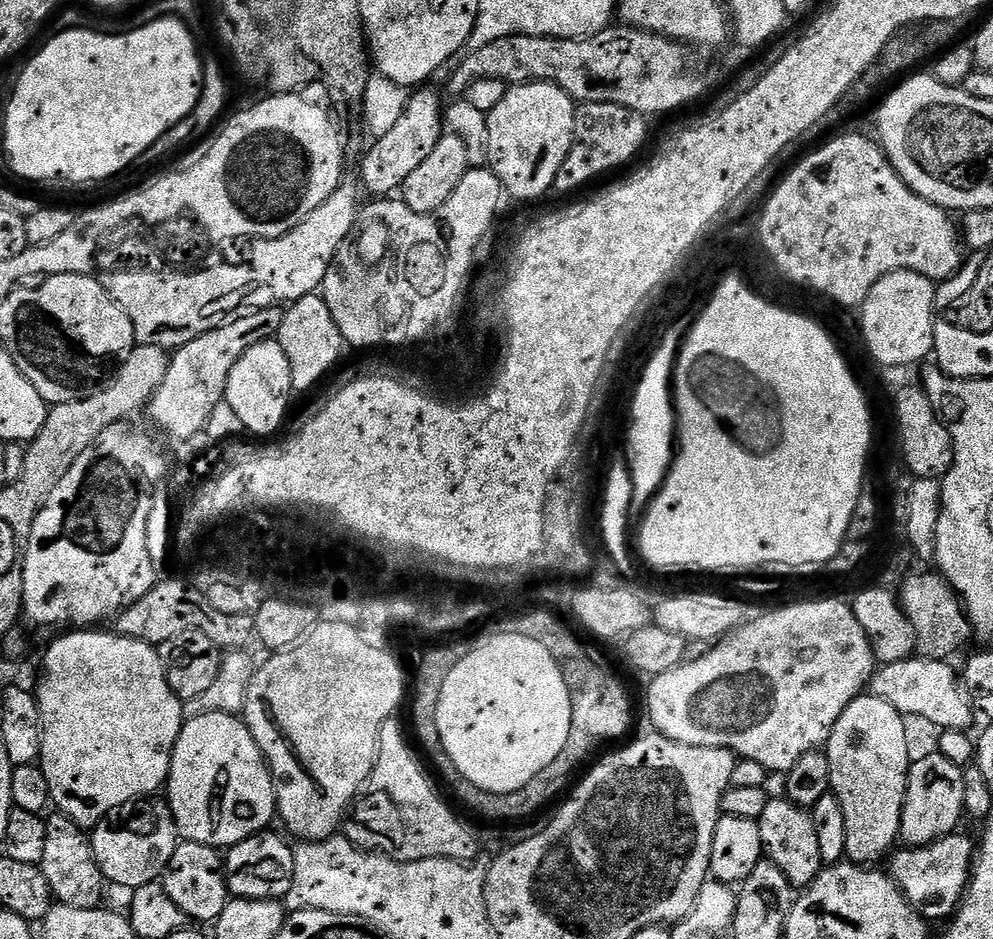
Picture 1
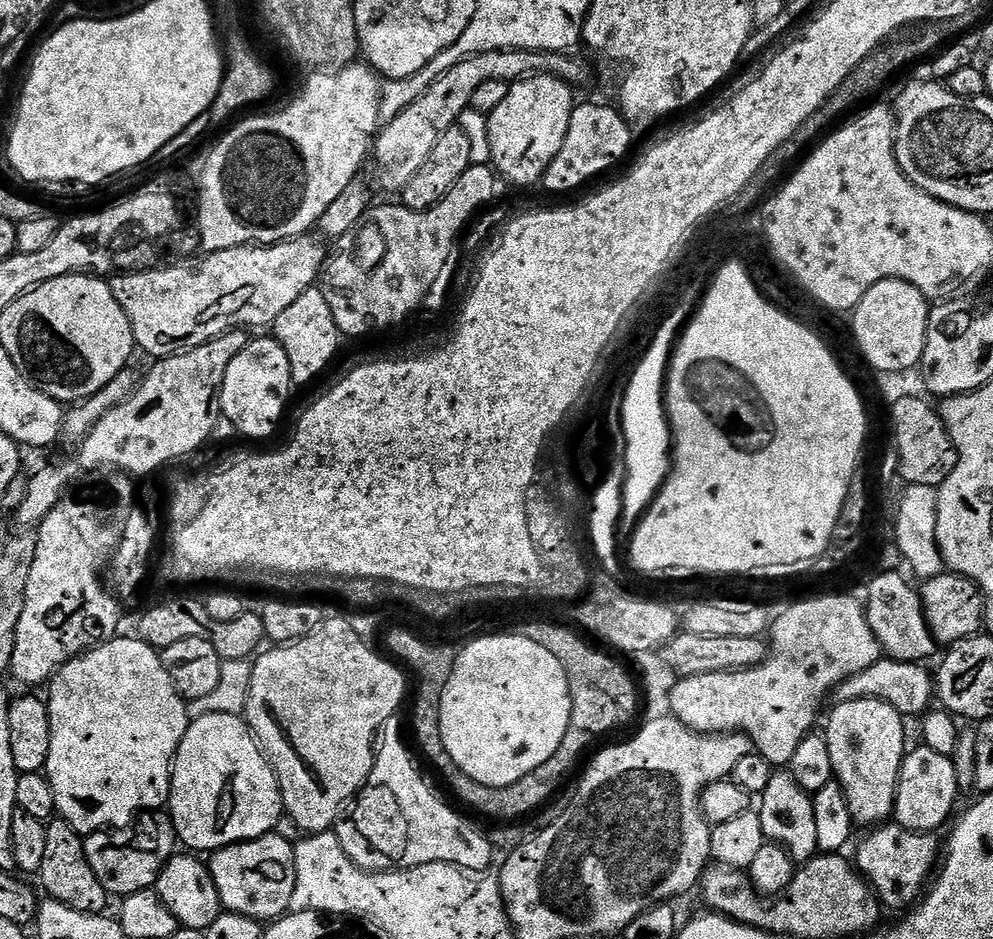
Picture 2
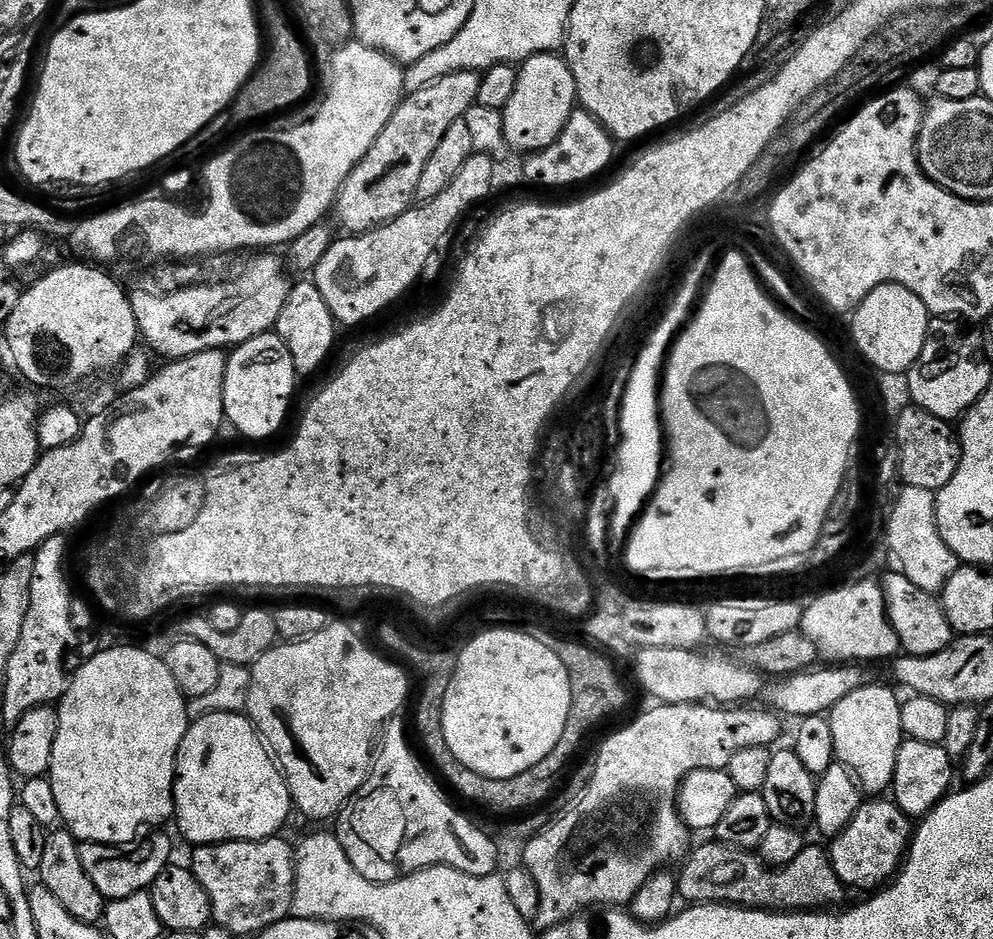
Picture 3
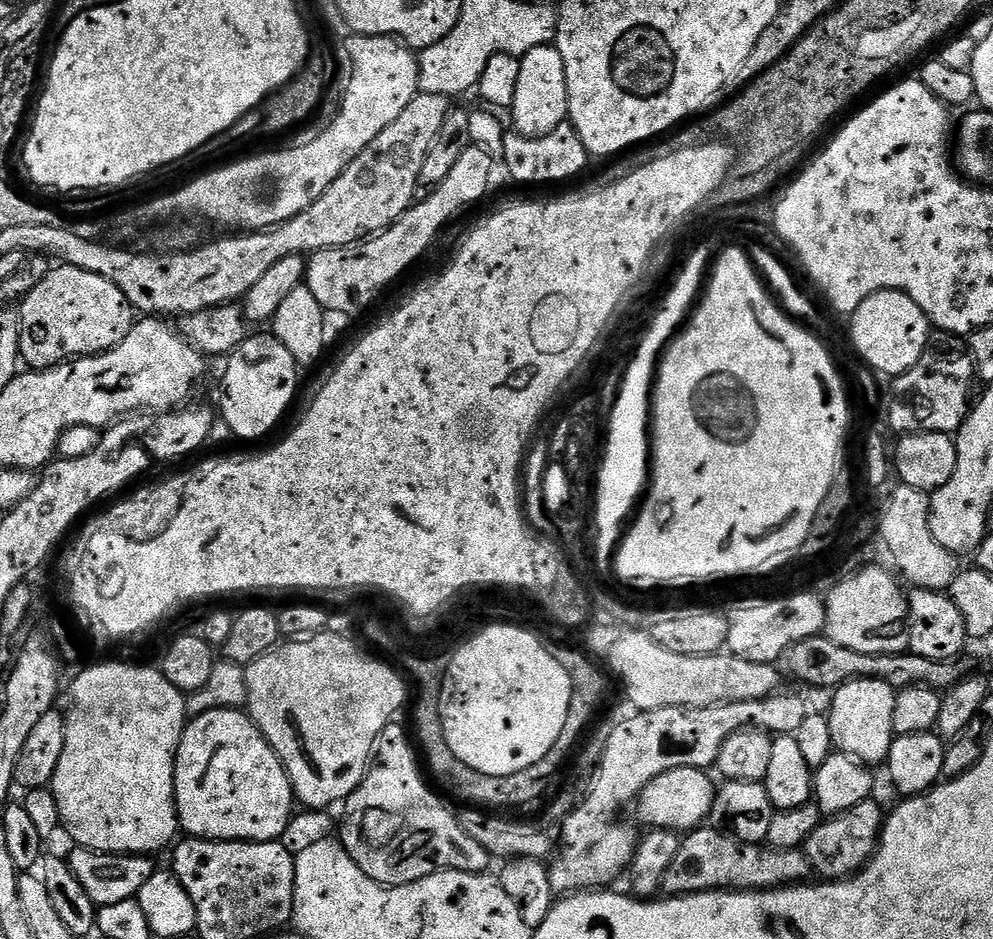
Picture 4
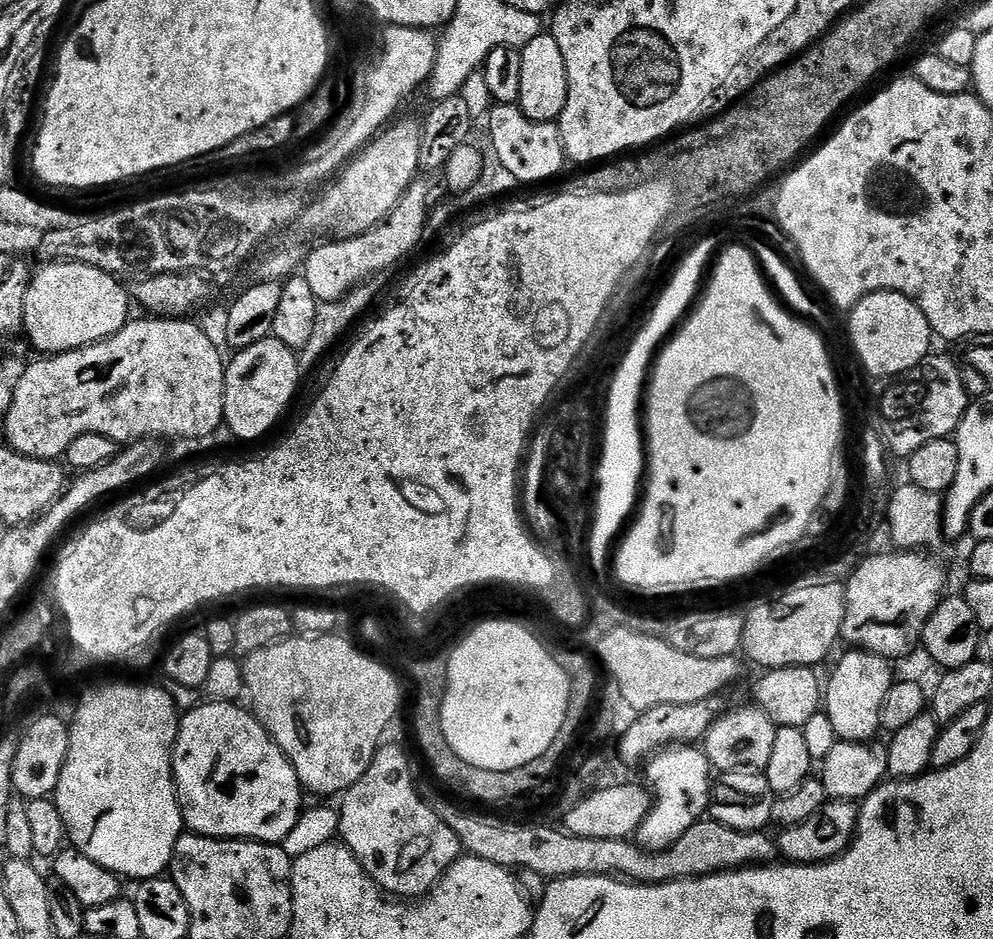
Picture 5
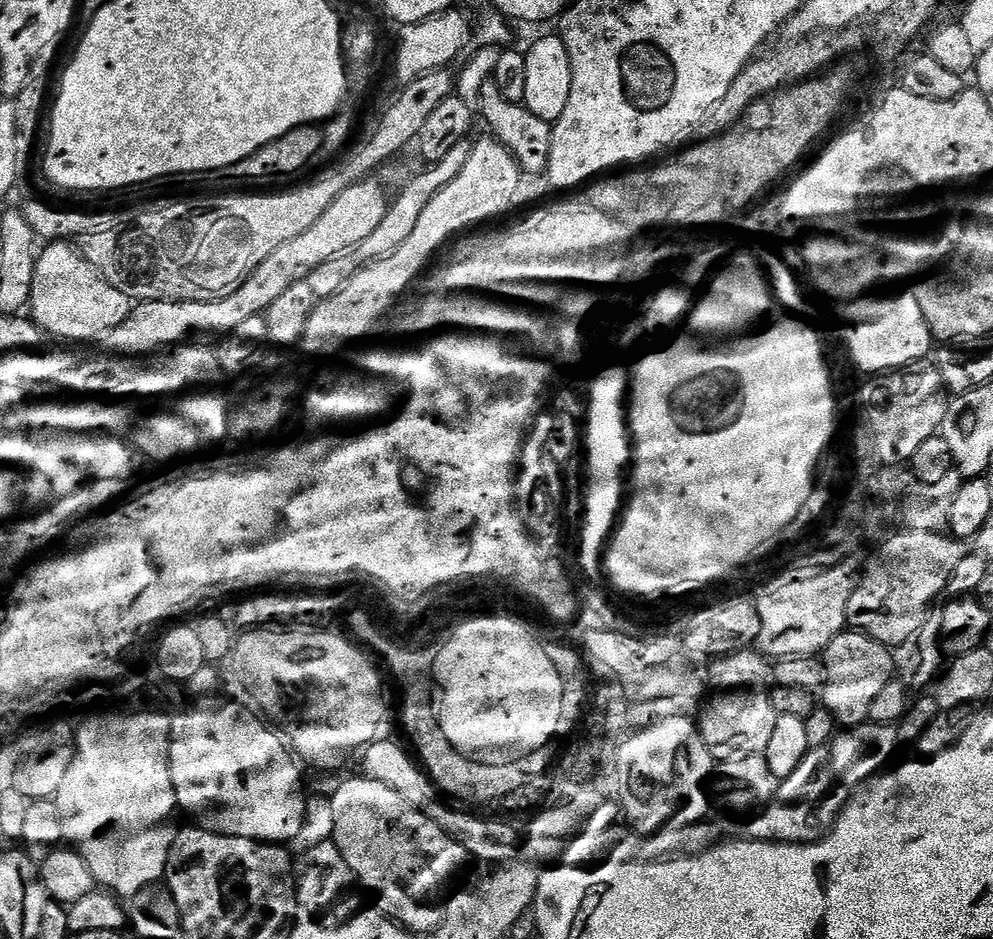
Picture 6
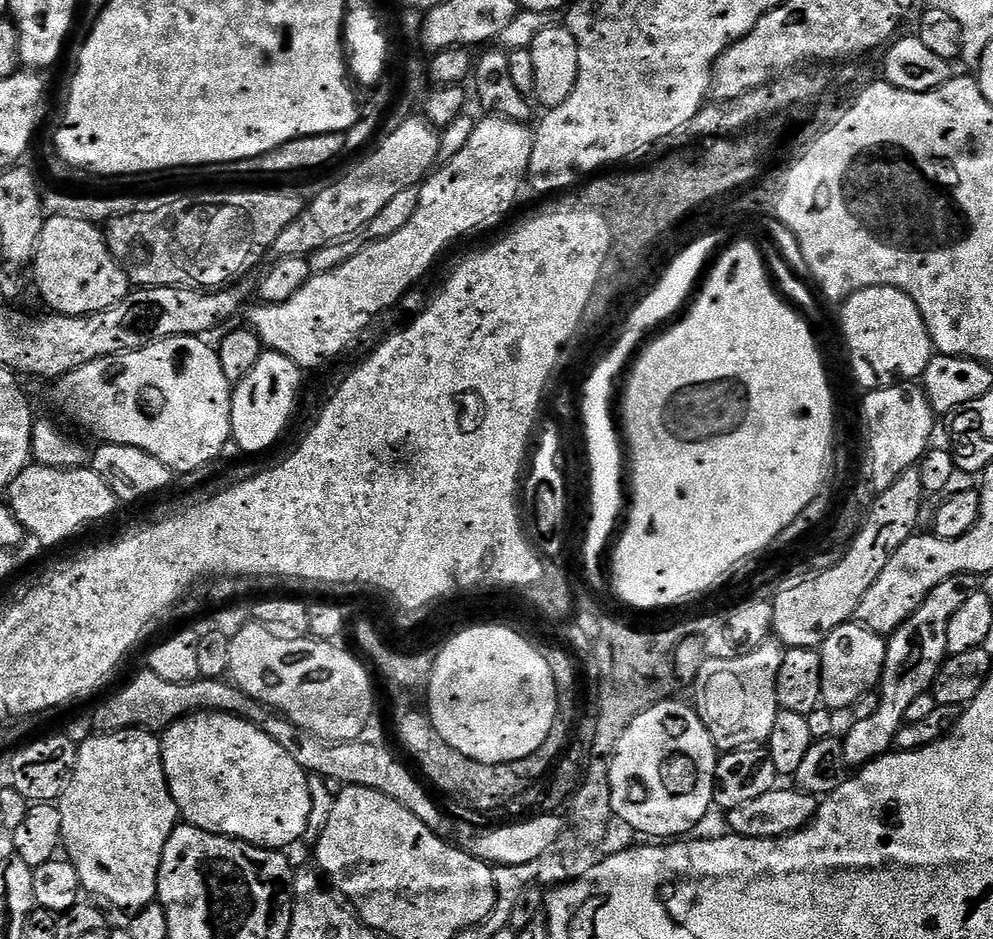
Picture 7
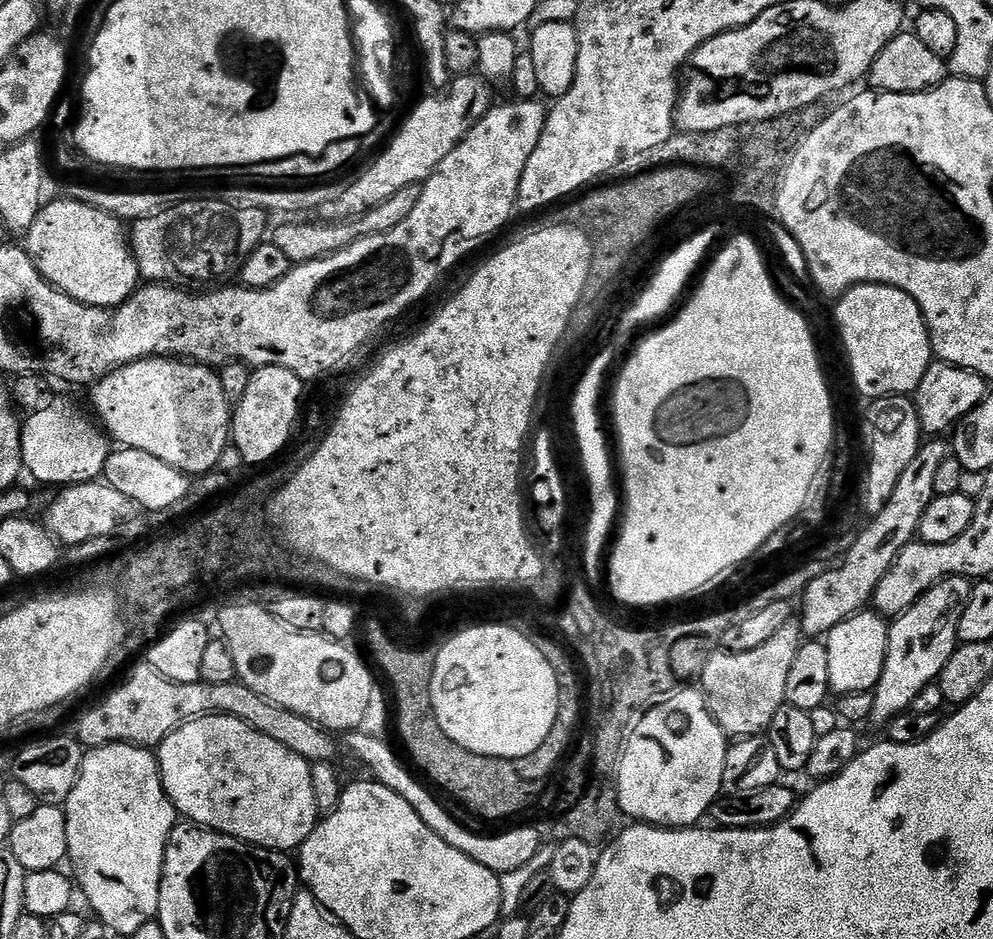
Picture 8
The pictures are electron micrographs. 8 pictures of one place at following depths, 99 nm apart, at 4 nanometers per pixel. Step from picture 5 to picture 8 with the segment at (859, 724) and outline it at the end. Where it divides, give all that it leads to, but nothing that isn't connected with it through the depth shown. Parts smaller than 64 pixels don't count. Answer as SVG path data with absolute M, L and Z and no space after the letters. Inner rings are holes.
M861 610L850 618L838 622L826 634L830 654L830 689L833 693L845 696L851 692L872 692L882 678L888 649L890 624L875 610Z

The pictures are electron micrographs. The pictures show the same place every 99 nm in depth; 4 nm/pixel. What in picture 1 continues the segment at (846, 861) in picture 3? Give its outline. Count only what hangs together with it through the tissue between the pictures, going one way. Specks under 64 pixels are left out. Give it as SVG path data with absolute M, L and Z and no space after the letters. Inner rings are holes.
M957 830L921 848L901 847L890 856L892 880L916 911L929 922L947 921L960 907L974 863L974 840Z

